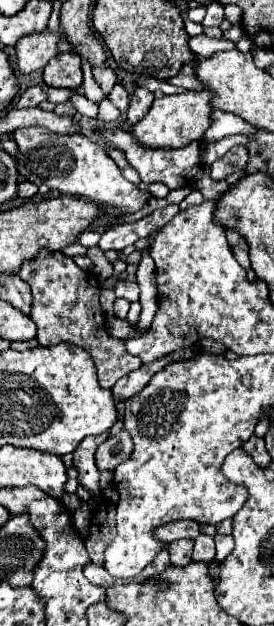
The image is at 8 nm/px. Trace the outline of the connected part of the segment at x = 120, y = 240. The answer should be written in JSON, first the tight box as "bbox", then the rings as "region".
{"bbox":[100,205,180,251],"region":[[[166,205],[164,209],[158,209],[158,211],[154,211],[152,215],[144,217],[144,219],[108,229],[100,239],[100,249],[102,251],[110,251],[110,249],[122,251],[128,245],[134,245],[140,237],[148,237],[152,231],[156,231],[156,229],[164,227],[166,223],[170,223],[172,217],[178,215],[178,211],[180,211],[178,205]]]}

